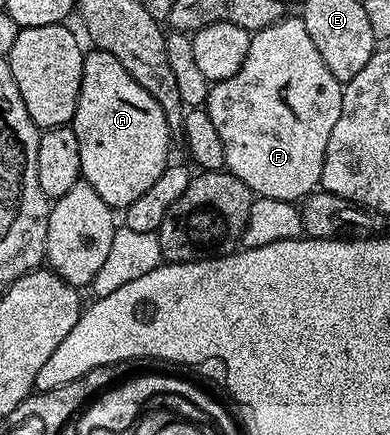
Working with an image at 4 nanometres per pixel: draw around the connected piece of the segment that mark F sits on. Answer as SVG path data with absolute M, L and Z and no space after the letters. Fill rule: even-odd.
M285 16L284 20L252 34L250 51L246 51L246 59L242 63L242 67L238 67L238 71L234 75L230 75L230 79L215 82L208 90L206 108L210 120L214 122L214 127L218 131L218 136L222 138L224 164L227 172L233 173L238 179L242 179L242 183L246 183L246 187L250 187L256 197L282 199L293 203L307 197L320 185L326 143L330 143L330 131L334 131L334 123L338 123L338 115L342 115L343 94L342 82L334 79L334 75L330 75L330 71L326 71L326 63L322 63L322 55L318 55L318 47L314 47L314 39L310 39L304 22L299 16Z

